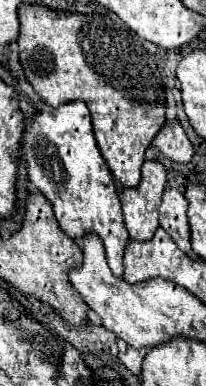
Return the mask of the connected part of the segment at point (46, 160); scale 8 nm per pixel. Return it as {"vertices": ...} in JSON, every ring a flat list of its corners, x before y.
{"vertices":[[71,102,53,110,43,104,43,108,27,120,21,158,27,162,31,184,53,204,55,218,63,232,73,240,85,234,97,234,103,240,111,272,123,276,123,254,129,244,129,234,123,224,117,186,113,186,113,176,93,136,87,106,83,102]]}

